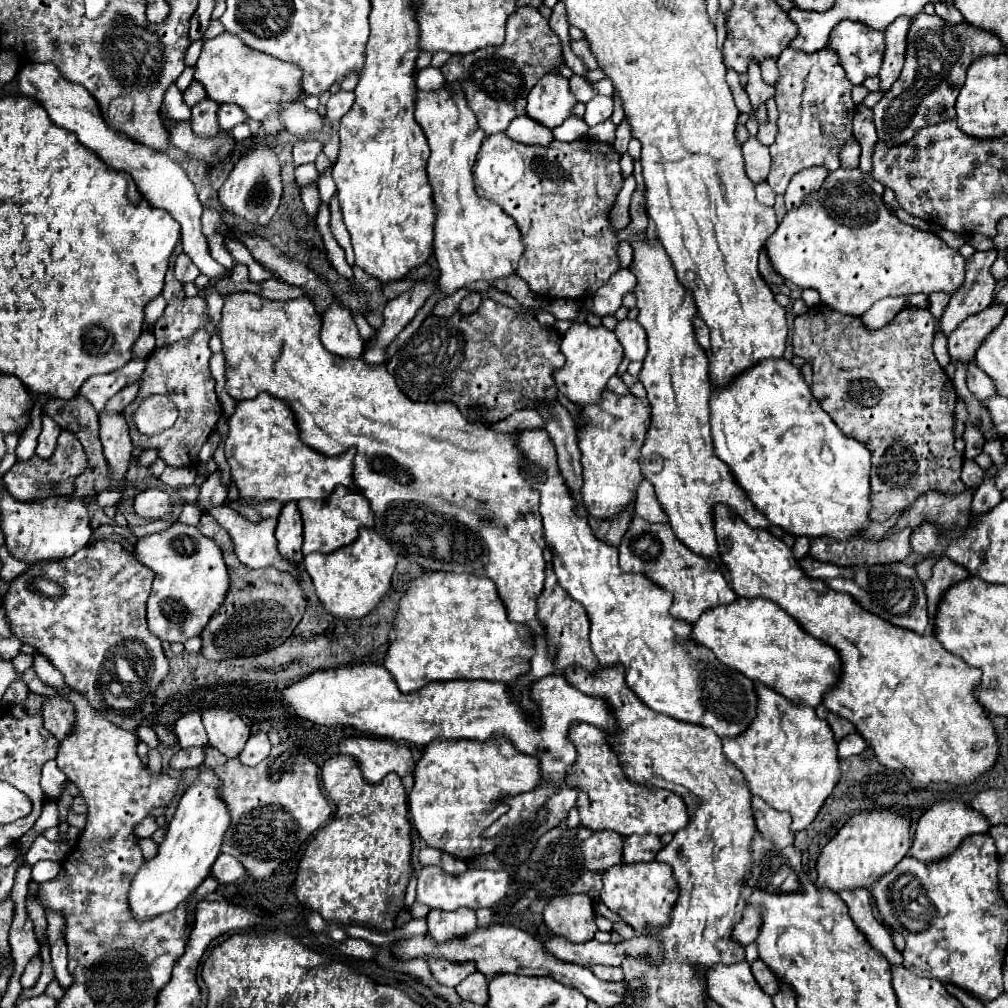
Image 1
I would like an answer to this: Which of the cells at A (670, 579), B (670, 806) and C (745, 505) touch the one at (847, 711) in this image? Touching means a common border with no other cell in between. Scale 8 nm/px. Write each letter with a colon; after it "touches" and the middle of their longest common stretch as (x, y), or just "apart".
A: touches (728, 579)
B: apart
C: touches (713, 522)

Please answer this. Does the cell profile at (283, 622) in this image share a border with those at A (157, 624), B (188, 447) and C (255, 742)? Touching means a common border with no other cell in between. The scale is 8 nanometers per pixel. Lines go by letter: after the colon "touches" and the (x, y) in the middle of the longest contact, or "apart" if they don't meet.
A: touches (226, 570)
B: apart
C: apart

